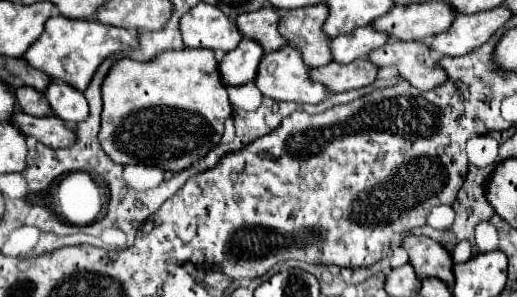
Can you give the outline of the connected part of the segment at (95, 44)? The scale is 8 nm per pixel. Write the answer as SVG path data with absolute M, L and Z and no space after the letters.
M51 16L51 20L45 22L43 34L29 46L23 60L27 60L29 66L45 72L47 76L61 80L75 90L83 92L87 84L91 82L91 76L95 74L95 68L113 52L121 52L127 48L137 48L137 32L105 26L97 20L63 20L63 16Z

